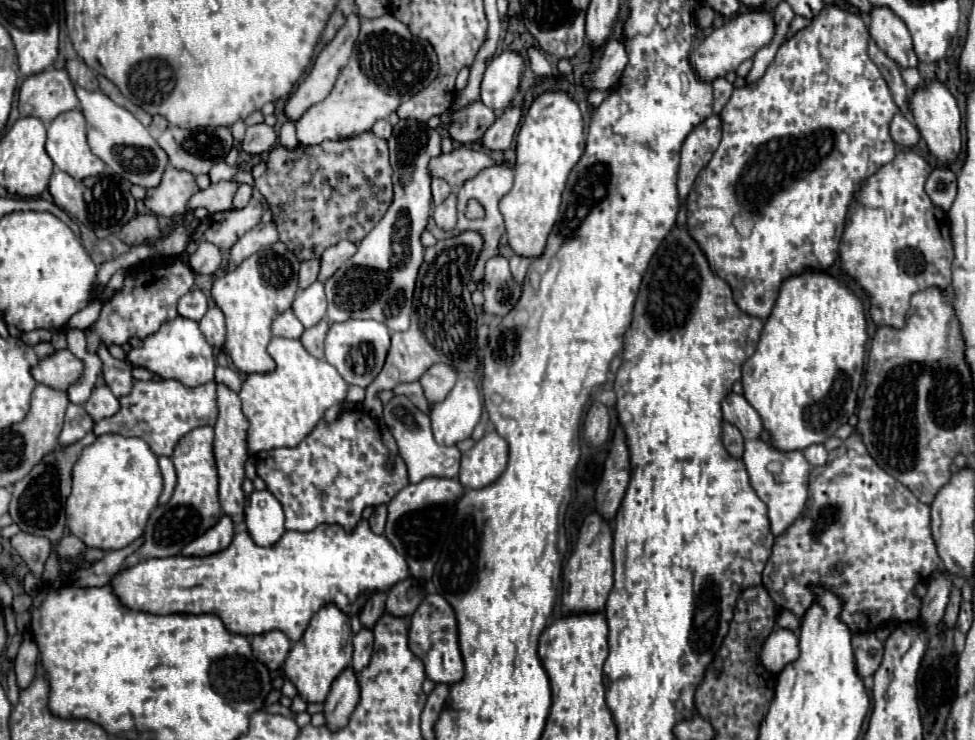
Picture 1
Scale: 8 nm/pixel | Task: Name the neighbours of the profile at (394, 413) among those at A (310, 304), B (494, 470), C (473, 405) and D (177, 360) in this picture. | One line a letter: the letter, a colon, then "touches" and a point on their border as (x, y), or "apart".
A: apart
B: touches (459, 465)
C: touches (434, 437)
D: apart

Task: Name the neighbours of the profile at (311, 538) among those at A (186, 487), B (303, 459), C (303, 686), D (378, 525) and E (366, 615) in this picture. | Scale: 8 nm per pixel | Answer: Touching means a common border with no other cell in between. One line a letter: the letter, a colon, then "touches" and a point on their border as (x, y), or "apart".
A: touches (157, 557)
B: touches (328, 524)
C: touches (317, 612)
D: touches (372, 530)
E: touches (368, 597)

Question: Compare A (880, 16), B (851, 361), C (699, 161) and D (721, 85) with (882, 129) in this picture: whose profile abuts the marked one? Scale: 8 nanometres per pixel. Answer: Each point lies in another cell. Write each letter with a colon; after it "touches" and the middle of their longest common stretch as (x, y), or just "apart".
A: touches (868, 31)
B: touches (785, 280)
C: touches (709, 160)
D: touches (727, 102)

